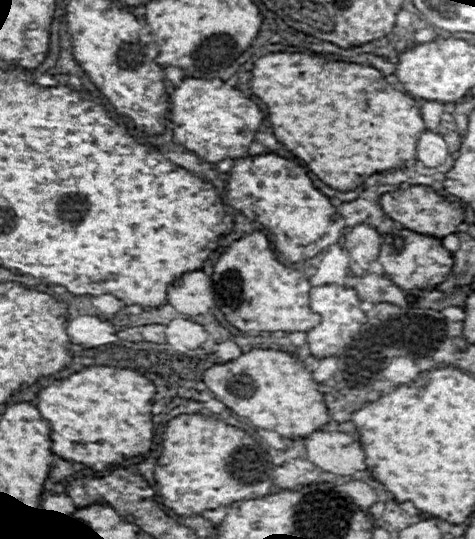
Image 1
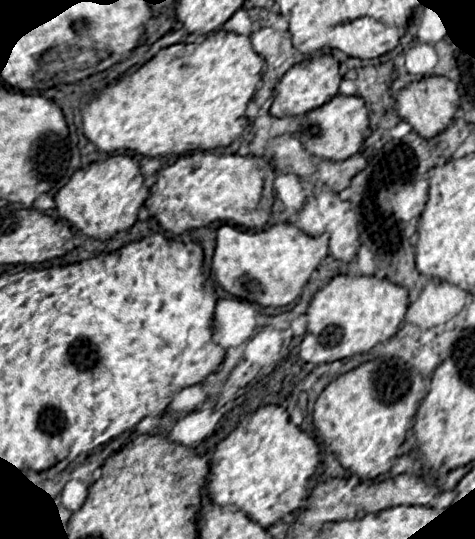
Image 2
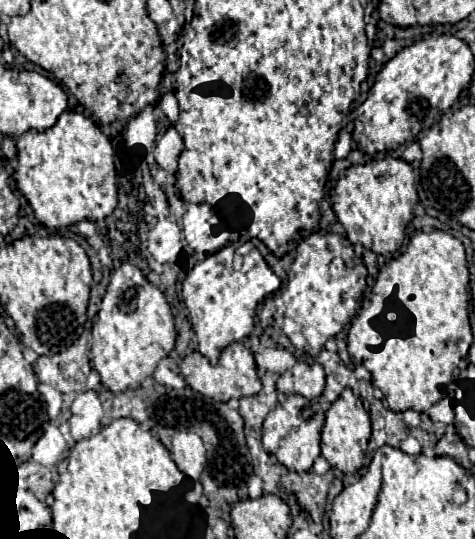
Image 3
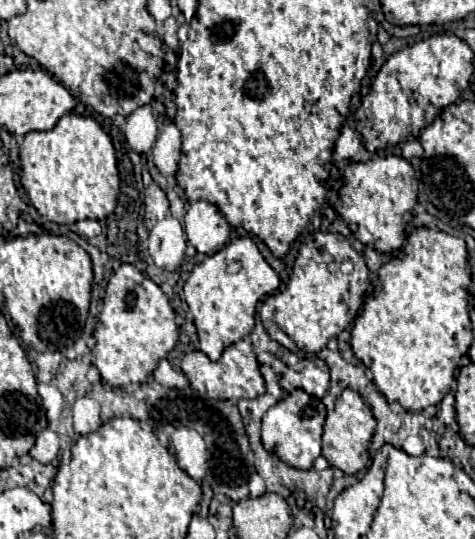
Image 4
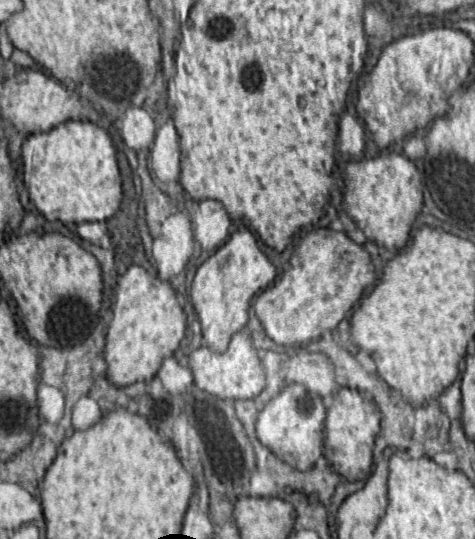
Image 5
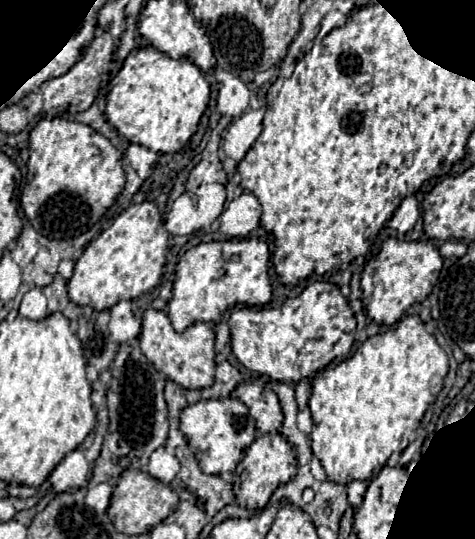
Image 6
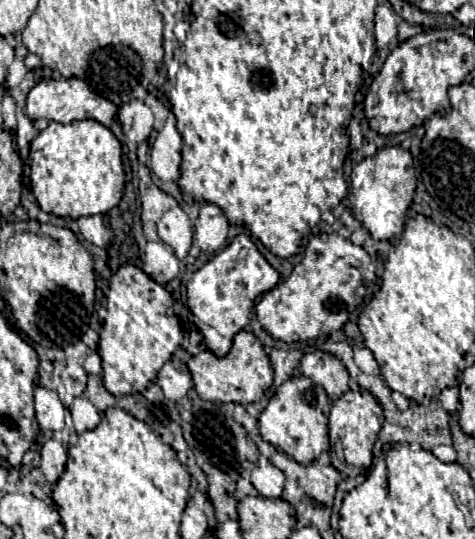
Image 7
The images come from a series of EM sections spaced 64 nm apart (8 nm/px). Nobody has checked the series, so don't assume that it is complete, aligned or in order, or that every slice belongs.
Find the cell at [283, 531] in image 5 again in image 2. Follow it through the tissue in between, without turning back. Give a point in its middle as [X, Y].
[428, 104]

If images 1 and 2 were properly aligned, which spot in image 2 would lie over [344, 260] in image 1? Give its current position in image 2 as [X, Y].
[295, 182]

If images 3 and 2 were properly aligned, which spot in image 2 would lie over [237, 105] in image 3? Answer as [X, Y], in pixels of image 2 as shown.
[107, 364]

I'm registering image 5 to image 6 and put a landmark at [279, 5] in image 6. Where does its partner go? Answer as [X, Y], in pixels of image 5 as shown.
[130, 17]

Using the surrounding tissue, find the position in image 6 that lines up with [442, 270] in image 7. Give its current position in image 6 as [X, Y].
[411, 371]

